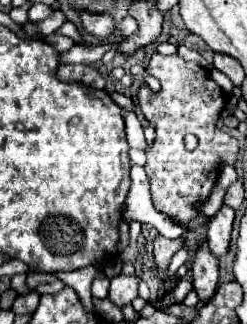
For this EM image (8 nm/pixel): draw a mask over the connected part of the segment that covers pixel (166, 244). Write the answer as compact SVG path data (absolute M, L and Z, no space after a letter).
M158 236L154 240L154 258L156 258L156 264L158 264L158 272L162 276L162 282L166 282L168 278L168 264L170 264L170 258L182 248L182 240L176 238L176 240L170 240L170 238L164 238L164 236Z

